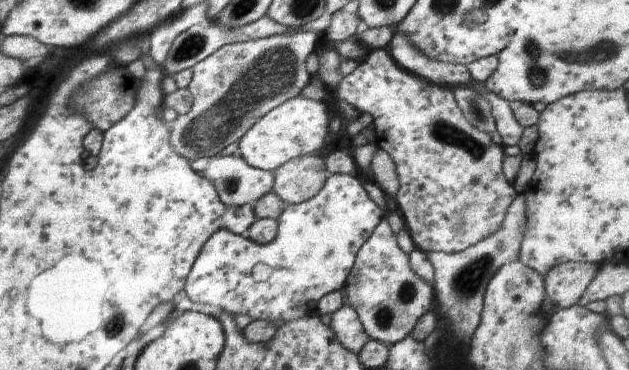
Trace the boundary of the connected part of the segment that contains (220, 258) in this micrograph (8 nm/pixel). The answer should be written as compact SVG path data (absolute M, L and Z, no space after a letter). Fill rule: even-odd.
M331 174L325 181L324 186L322 186L322 190L320 190L316 196L313 196L306 202L287 204L286 208L284 208L284 212L277 218L278 230L276 238L268 244L258 244L250 238L238 236L233 232L228 232L226 229L214 232L214 234L206 241L206 244L202 246L201 251L198 253L198 256L192 265L191 271L188 273L188 279L185 282L184 288L188 298L190 298L192 302L198 302L196 298L200 298L200 296L202 296L202 290L204 290L204 292L208 292L206 298L204 298L204 300L208 300L208 302L204 302L204 304L208 304L208 306L212 306L212 308L218 308L221 304L222 310L226 310L226 312L229 312L230 314L248 314L248 316L251 317L251 320L269 319L269 321L274 324L280 324L282 320L284 320L283 324L286 324L292 322L292 320L298 320L298 318L302 318L303 316L315 314L317 308L316 304L318 304L318 301L321 298L324 298L324 296L330 294L330 292L340 291L345 286L346 279L352 270L358 250L360 250L362 244L370 238L374 228L376 228L378 223L385 217L382 208L372 201L372 198L370 198L368 192L364 189L364 183L365 180L361 177L354 177L349 174ZM258 264L264 264L264 266L268 266L268 268L272 270L270 276L268 276L266 280L256 280L256 278L254 278L254 268L256 268Z

